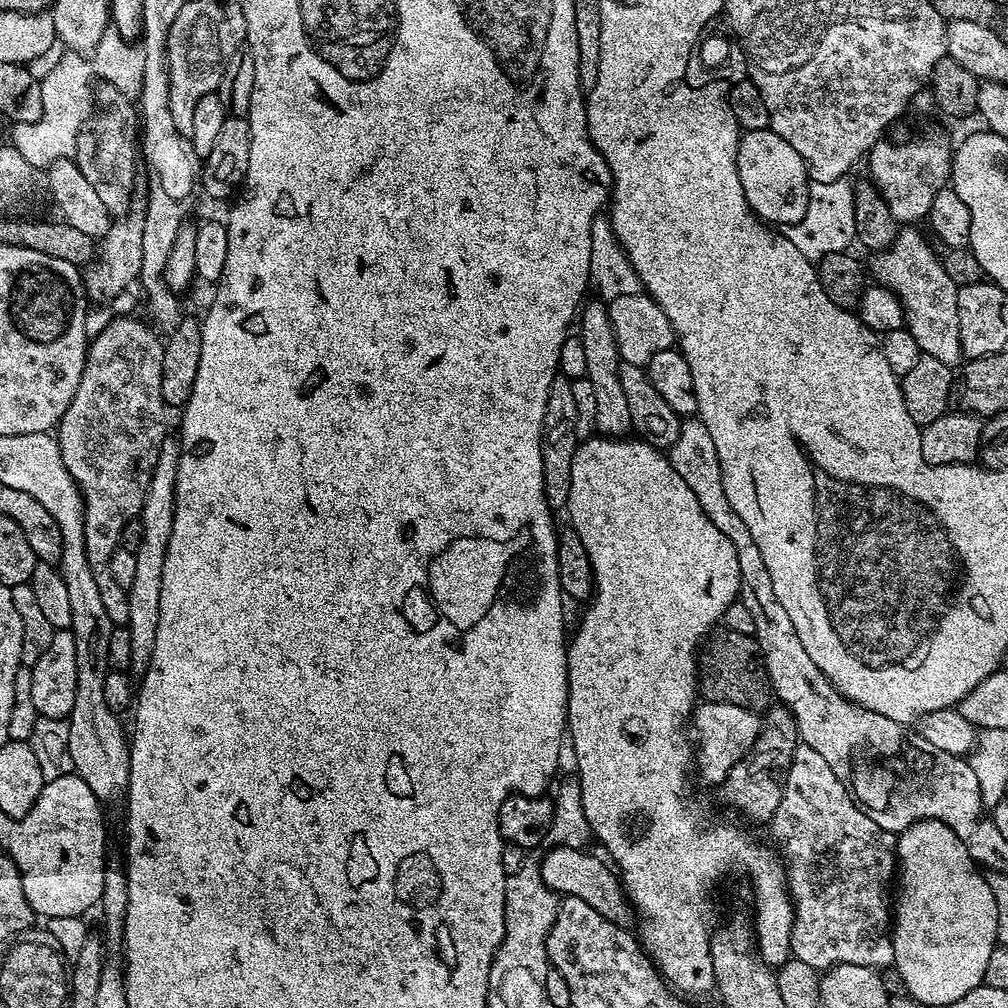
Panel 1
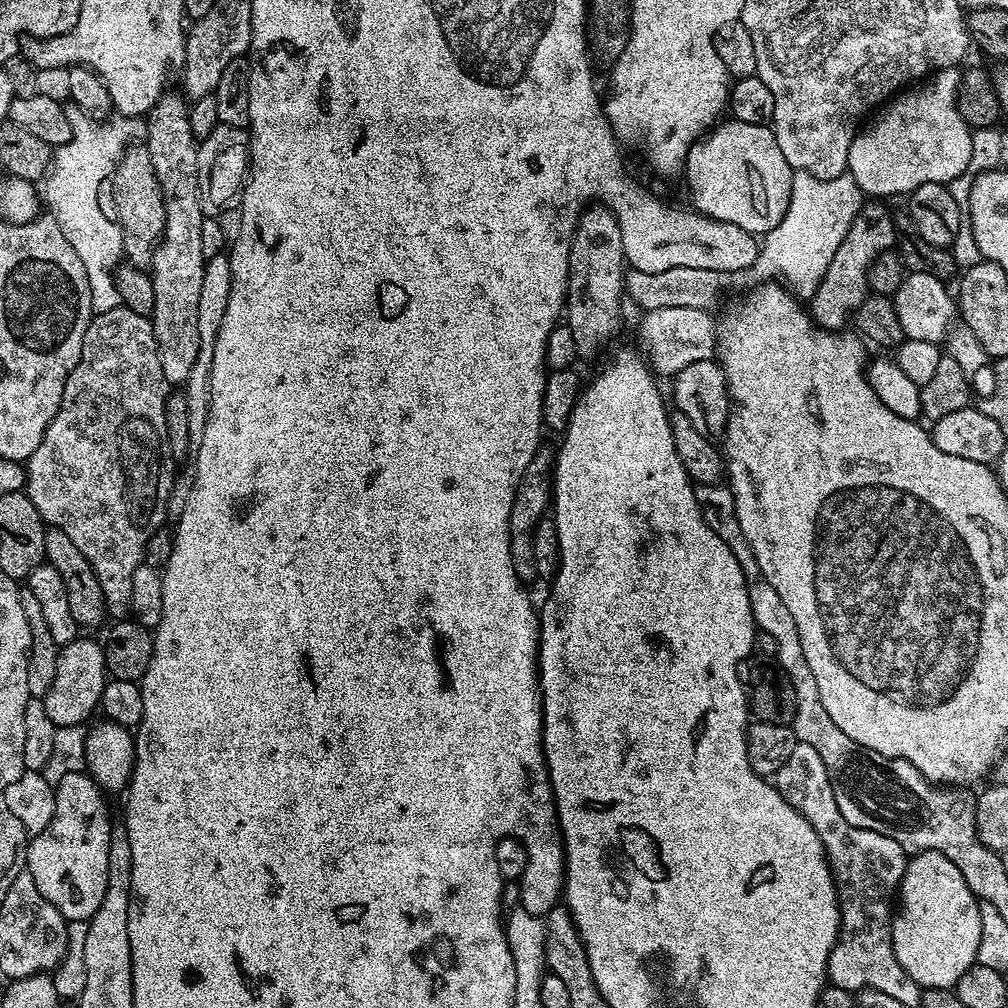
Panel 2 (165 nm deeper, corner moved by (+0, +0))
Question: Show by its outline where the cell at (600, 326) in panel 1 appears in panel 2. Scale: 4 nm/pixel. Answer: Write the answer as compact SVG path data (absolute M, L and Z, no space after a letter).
M596 202L585 207L576 223L576 233L570 242L568 255L568 294L566 297L566 327L574 334L577 353L581 357L592 356L600 344L612 340L620 328L620 298L625 295L624 231L618 226L616 215L605 204Z

